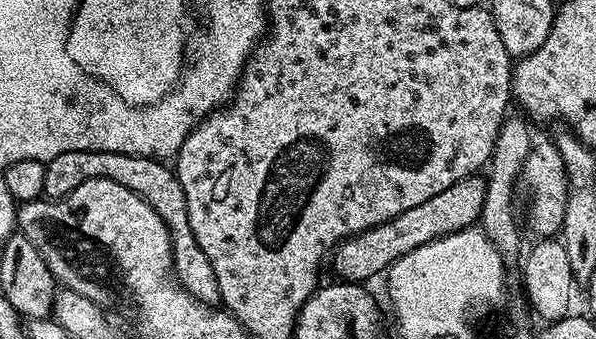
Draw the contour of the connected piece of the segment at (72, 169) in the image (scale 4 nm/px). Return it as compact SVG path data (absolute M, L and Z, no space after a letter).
M67 151L63 155L55 155L55 159L46 164L45 192L49 195L64 195L92 177L106 177L123 183L123 187L134 189L165 220L165 225L169 228L169 238L173 240L175 273L181 284L195 299L207 306L216 306L221 301L221 292L215 271L207 255L203 255L203 247L195 243L195 235L187 219L187 195L183 195L183 187L176 172L165 165L168 164L164 160L155 157L140 157L119 151Z

